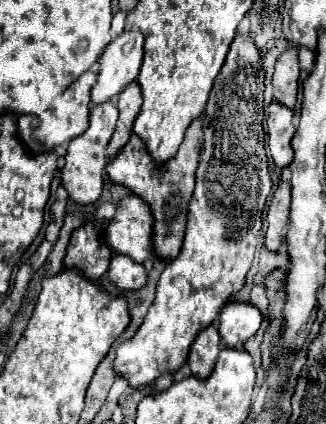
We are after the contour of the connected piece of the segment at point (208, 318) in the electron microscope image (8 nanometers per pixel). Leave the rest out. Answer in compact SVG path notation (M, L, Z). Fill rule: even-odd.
M237 34L229 46L229 54L221 72L217 74L213 88L209 92L209 100L203 114L203 146L201 160L195 172L197 184L193 190L193 198L189 202L187 212L187 228L183 238L183 248L179 256L169 262L157 282L155 300L149 312L143 318L143 324L135 332L135 336L117 346L115 370L121 374L129 374L129 384L133 388L147 386L155 382L161 374L175 372L187 362L189 348L199 332L199 328L209 326L231 294L239 292L245 284L245 274L249 272L257 248L257 236L261 232L261 212L265 200L271 192L271 176L267 170L267 156L263 146L263 56L255 42L249 36Z

